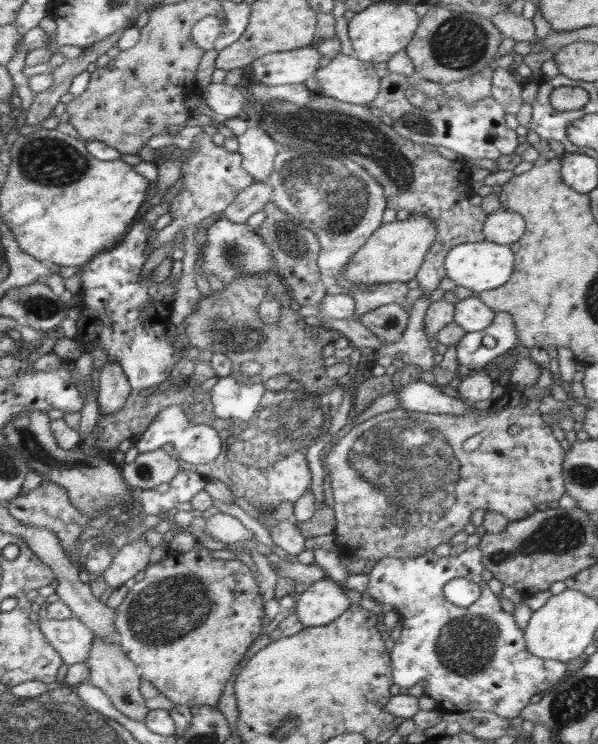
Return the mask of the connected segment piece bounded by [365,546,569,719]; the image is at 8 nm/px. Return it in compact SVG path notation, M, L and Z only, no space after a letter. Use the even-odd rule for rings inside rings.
M472 546L472 548L465 549L458 557L452 557L451 555L447 556L438 556L434 551L426 552L422 556L417 556L416 558L382 558L382 560L375 561L372 570L369 572L369 582L368 587L365 592L366 597L372 597L374 601L378 604L396 610L399 616L404 620L404 625L402 627L402 634L400 638L394 641L394 646L392 646L390 652L392 680L394 684L397 684L402 688L412 688L412 686L420 686L424 695L428 698L435 700L436 706L442 711L450 711L452 713L459 712L468 712L470 710L486 710L492 711L504 718L512 719L516 716L520 716L523 708L528 706L530 698L534 694L543 694L547 692L552 686L556 685L564 673L569 668L569 664L564 662L559 662L558 660L551 659L542 659L537 658L534 654L531 654L527 650L527 646L524 641L524 632L519 628L519 625L516 623L513 614L504 612L501 606L501 599L498 598L489 588L487 582L484 581L481 577L482 570L484 570L482 562L482 552L478 546ZM452 578L465 578L466 580L471 580L476 583L476 585L481 589L481 596L478 598L474 604L467 607L460 607L454 605L452 602L449 602L444 595L443 587L448 583Z

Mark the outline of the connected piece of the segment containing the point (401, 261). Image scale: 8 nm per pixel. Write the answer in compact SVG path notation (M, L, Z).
M422 215L382 223L344 266L344 278L348 282L366 286L388 282L407 283L415 278L424 263L425 255L436 238L436 231L434 222Z

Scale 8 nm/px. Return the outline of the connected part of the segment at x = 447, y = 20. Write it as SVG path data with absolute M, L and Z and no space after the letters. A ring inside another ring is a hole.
M433 4L420 18L418 28L405 49L415 71L424 78L452 83L464 80L494 62L502 40L502 33L489 18L461 9L450 11L446 6Z

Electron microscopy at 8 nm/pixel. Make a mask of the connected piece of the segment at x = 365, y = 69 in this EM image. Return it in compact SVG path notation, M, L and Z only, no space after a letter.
M340 52L314 75L322 94L352 105L367 105L380 92L379 69L355 55Z

